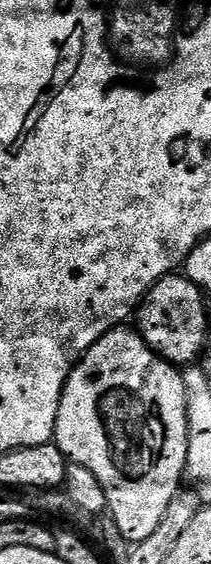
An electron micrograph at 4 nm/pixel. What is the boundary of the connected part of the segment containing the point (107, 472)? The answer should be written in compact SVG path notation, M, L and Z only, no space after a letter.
M132 328L113 329L100 337L70 371L55 419L53 441L72 464L87 467L99 479L107 495L108 516L126 540L138 543L147 539L167 514L167 507L182 488L185 477L189 432L182 370L154 353Z

